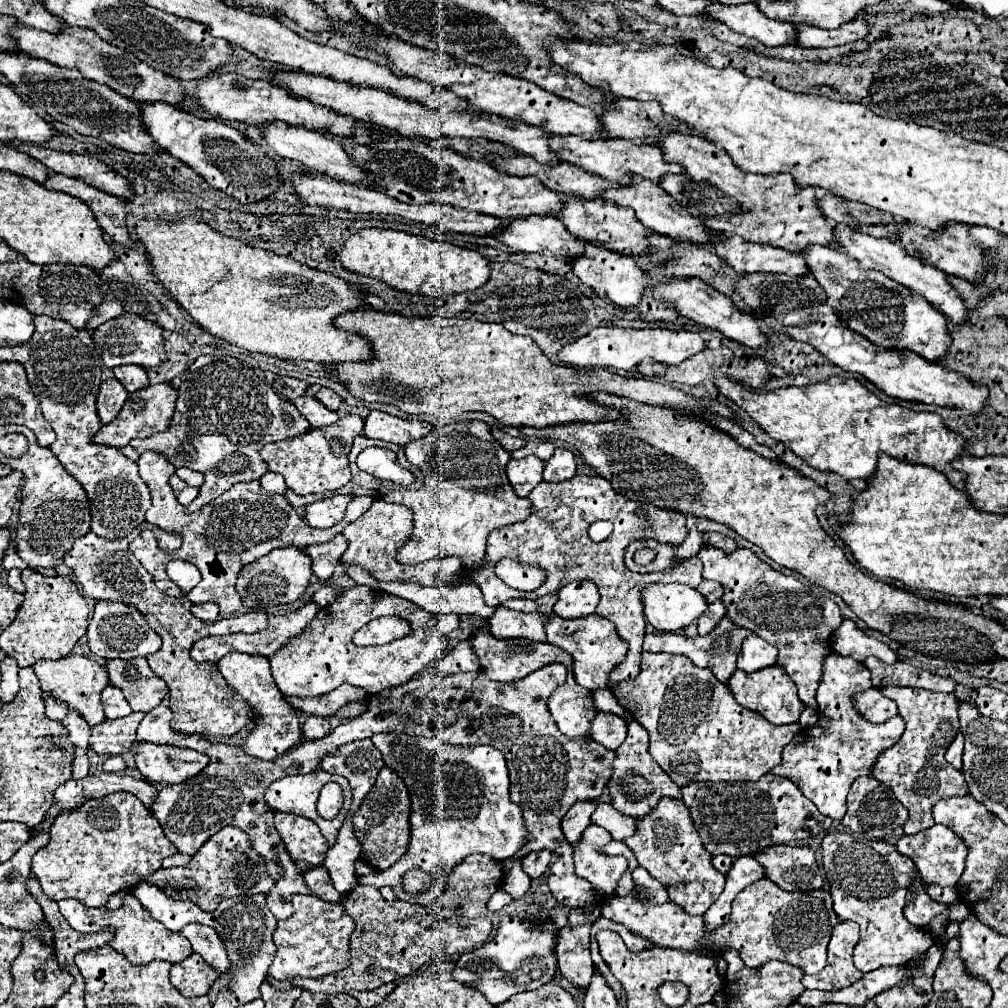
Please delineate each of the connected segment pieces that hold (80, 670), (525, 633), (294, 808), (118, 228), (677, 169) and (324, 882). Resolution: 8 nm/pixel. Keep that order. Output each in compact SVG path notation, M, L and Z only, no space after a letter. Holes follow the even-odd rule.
M67 655L55 661L49 659L37 661L33 665L33 671L39 677L43 697L53 695L53 699L65 703L69 709L79 713L91 727L105 721L105 713L101 707L101 691L109 685L109 673L103 665L85 655Z
M503 605L495 607L495 613L487 619L489 633L497 639L531 639L545 643L545 615L541 613L521 613L505 609Z
M313 771L313 773L309 773L309 775L295 775L295 777L291 777L291 789L267 789L265 801L267 801L267 805L269 805L271 809L275 809L275 811L289 811L289 813L293 813L293 815L301 815L301 817L311 819L313 823L319 825L319 829L321 829L323 837L327 839L327 843L333 845L335 839L337 839L337 831L339 831L339 827L343 825L343 819L345 819L345 815L347 815L347 811L349 811L349 807L351 807L351 787L349 787L349 781L347 781L345 777L331 775L331 773L325 773L325 771ZM331 781L335 781L335 783L341 785L345 799L343 799L343 805L341 805L341 811L337 813L337 817L335 817L333 821L327 821L327 819L323 819L323 817L315 811L315 803L317 803L317 799L319 799L321 787L323 787L325 783L331 783Z
M49 173L47 181L43 185L53 191L69 193L69 195L81 199L83 203L87 203L91 207L91 211L95 213L99 227L115 243L133 247L133 241L129 239L127 227L125 227L125 201L123 199L117 199L115 195L109 195L105 191L97 191L79 179L57 175L57 173Z
M565 135L565 137L551 137L551 149L561 157L561 161L573 163L583 167L589 173L595 173L599 177L605 177L613 183L619 185L633 185L633 177L641 177L641 179L649 179L659 183L659 179L667 173L681 173L683 167L677 163L667 163L663 159L661 149L657 149L655 145L635 145L633 141L627 139L595 139L595 141L587 141L583 137L577 135Z
M323 865L309 869L303 875L303 879L305 879L305 885L311 889L311 895L315 895L323 901L329 901L329 903L339 903L343 899L343 895L337 893L337 889L333 887L333 881Z

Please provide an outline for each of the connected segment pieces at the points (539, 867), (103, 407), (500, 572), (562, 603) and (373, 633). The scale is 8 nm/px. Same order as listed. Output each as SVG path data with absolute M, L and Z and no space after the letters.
M535 851L535 853L529 853L529 855L521 861L521 867L523 867L523 871L525 871L531 879L537 879L537 877L541 877L541 875L547 871L549 859L551 859L551 853L549 853L549 851Z
M107 379L101 383L97 393L97 415L103 423L109 423L117 417L123 403L127 401L127 391L117 379Z
M505 558L495 567L497 577L501 577L509 587L521 589L521 591L535 591L545 581L545 571L539 571L537 567L529 567L517 561Z
M577 581L561 589L555 613L563 619L579 619L593 615L597 603L599 603L599 591L593 585L593 581Z
M379 617L361 627L353 641L359 645L383 645L411 633L411 625L401 617Z

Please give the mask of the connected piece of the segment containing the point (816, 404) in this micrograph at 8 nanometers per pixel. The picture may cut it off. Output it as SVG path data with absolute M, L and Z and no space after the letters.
M837 375L819 383L773 391L749 389L727 377L713 377L713 383L723 397L741 407L771 439L785 443L785 447L813 469L831 471L843 479L869 479L875 473L877 455L883 451L905 463L933 467L955 487L961 487L965 481L965 475L951 465L963 451L963 437L949 431L939 415L913 411L903 405L889 405L857 379L843 379Z

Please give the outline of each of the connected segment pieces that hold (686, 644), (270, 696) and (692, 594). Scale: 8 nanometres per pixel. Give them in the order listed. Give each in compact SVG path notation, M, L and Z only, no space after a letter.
M729 617L721 619L717 623L717 629L713 629L713 633L705 635L705 637L699 637L699 635L693 635L693 637L685 637L685 635L677 635L677 633L647 633L645 639L643 639L643 651L651 651L651 653L673 653L673 655L685 655L693 661L693 665L697 667L707 667L713 671L713 675L721 681L721 683L727 683L729 677L733 675L733 671L737 669L735 667L735 661L737 661L737 653L741 649L741 643L743 639L751 635L751 631L743 629L743 627L737 627Z
M227 653L219 661L219 671L225 677L225 681L229 683L229 687L233 689L233 693L241 695L251 705L251 709L259 713L259 719L255 719L255 727L253 727L247 743L243 745L245 753L265 759L265 761L273 761L275 757L285 753L289 747L295 747L301 741L297 711L285 703L281 691L277 689L267 657L247 655L247 653Z
M681 583L645 585L641 597L643 613L657 631L679 631L707 609L707 601L697 589Z

